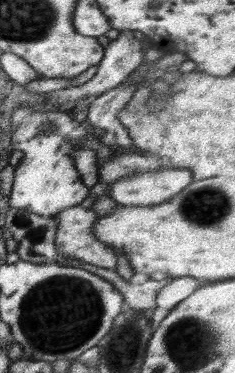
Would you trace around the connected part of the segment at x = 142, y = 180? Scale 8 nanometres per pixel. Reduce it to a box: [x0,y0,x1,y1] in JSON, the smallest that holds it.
[107,167,193,206]

